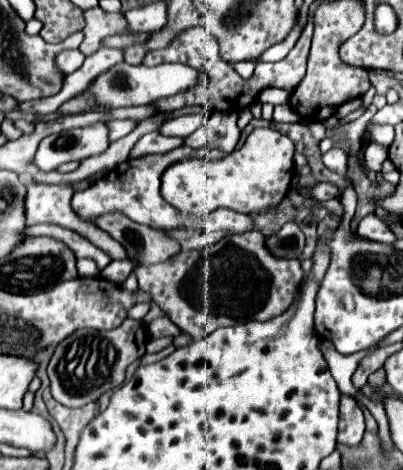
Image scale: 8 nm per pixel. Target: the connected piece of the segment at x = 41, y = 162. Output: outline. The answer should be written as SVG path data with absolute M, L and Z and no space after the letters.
M92 123L86 127L74 127L56 135L48 135L42 139L34 165L42 171L54 171L58 165L66 161L80 161L90 155L98 155L106 151L110 145L108 125Z

